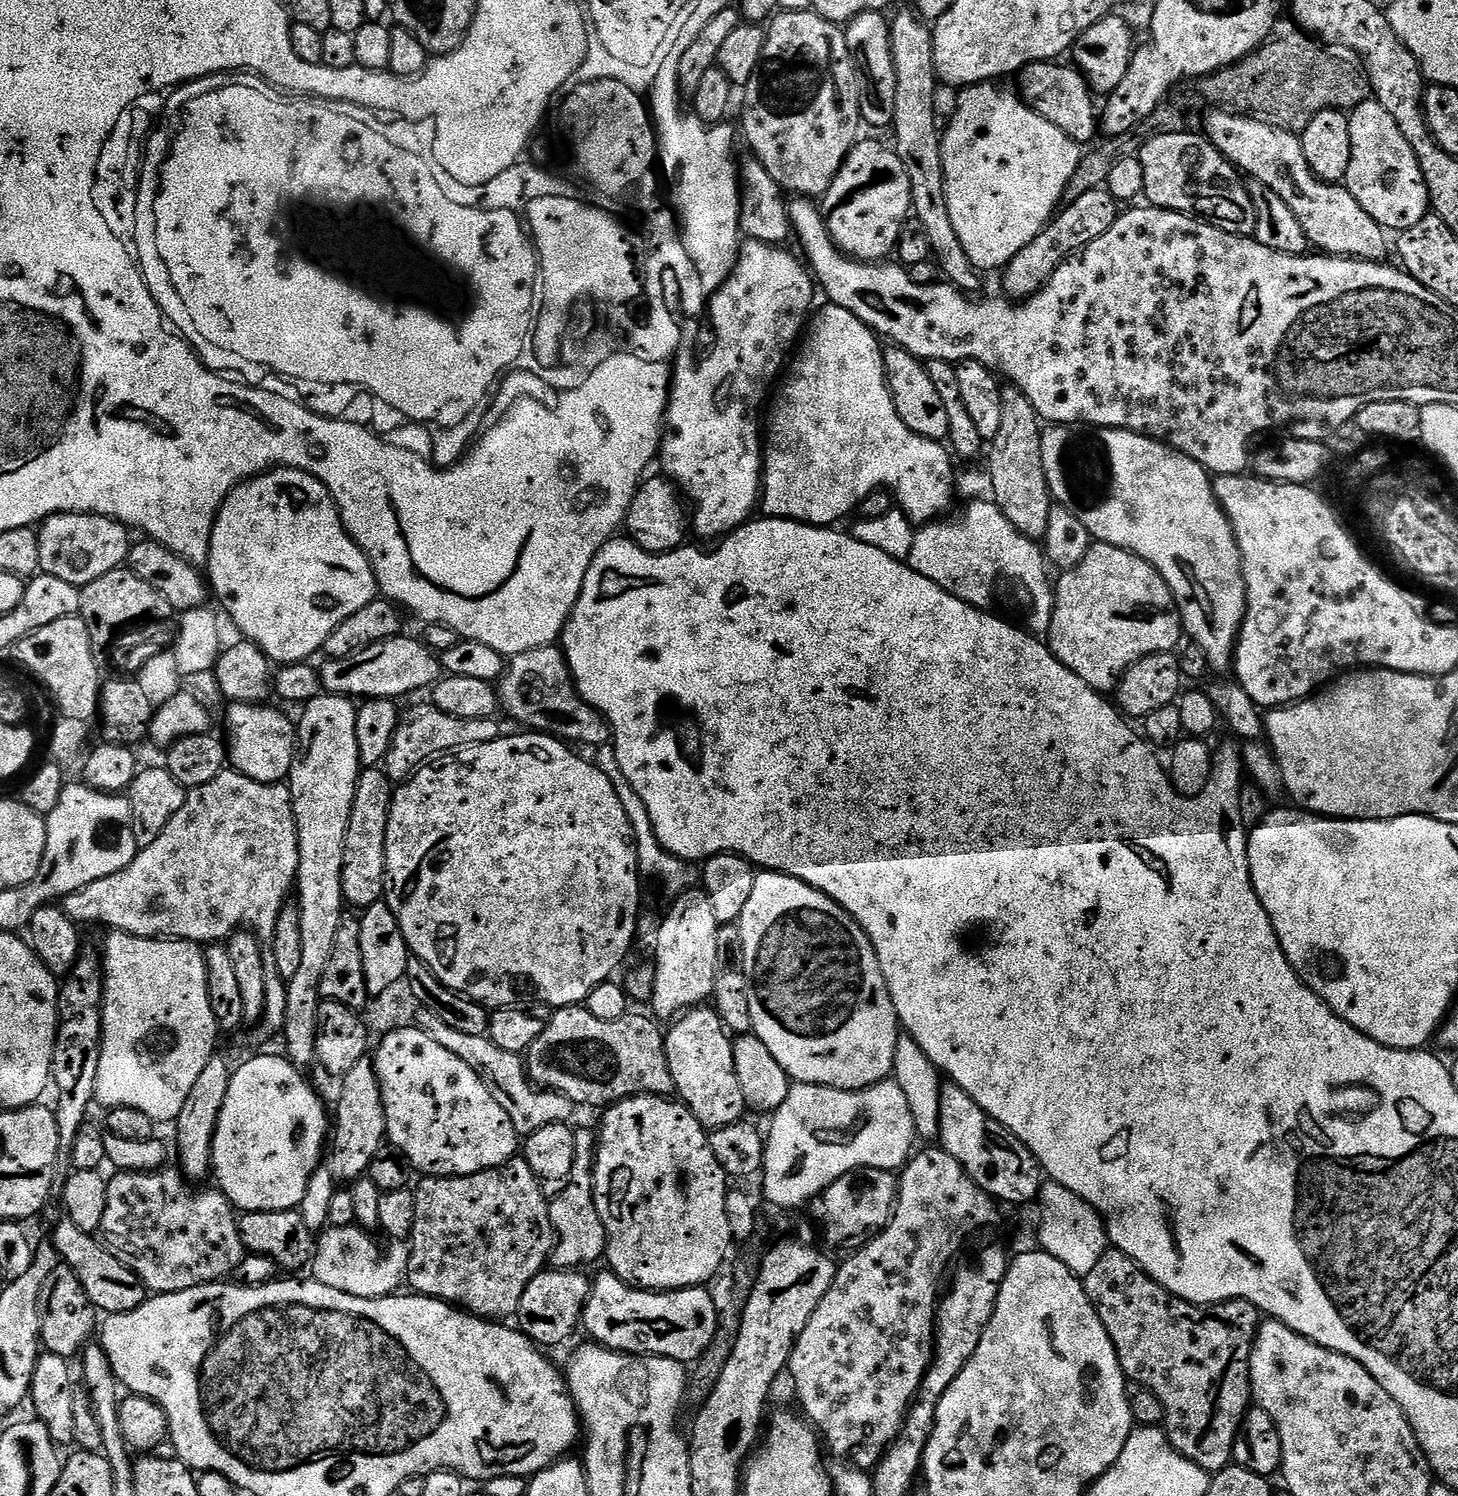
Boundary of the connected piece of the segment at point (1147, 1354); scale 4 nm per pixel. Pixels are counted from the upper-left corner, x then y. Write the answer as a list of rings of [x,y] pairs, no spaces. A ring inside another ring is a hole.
[[[1109,1247],[1108,1251],[1102,1254],[1102,1258],[1095,1263],[1094,1270],[1088,1276],[1083,1277],[1084,1289],[1102,1322],[1106,1326],[1106,1334],[1110,1334],[1110,1342],[1114,1342],[1114,1350],[1118,1354],[1118,1362],[1122,1366],[1125,1377],[1129,1381],[1141,1384],[1144,1388],[1149,1388],[1162,1402],[1164,1407],[1163,1427],[1168,1433],[1169,1442],[1187,1459],[1194,1461],[1198,1467],[1203,1468],[1209,1474],[1215,1474],[1227,1468],[1233,1463],[1232,1451],[1236,1445],[1236,1435],[1240,1432],[1240,1424],[1244,1420],[1244,1415],[1248,1412],[1250,1401],[1252,1400],[1252,1383],[1250,1382],[1250,1370],[1248,1363],[1252,1357],[1252,1347],[1256,1341],[1256,1332],[1262,1323],[1262,1313],[1260,1309],[1252,1305],[1248,1300],[1225,1300],[1223,1304],[1209,1304],[1201,1307],[1192,1304],[1188,1300],[1183,1300],[1177,1296],[1171,1296],[1162,1285],[1154,1278],[1147,1276],[1139,1266],[1131,1260],[1122,1250]]]

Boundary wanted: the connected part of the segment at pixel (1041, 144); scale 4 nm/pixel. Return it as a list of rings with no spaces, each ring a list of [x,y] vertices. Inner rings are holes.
[[[985,82],[961,91],[964,93],[956,100],[956,117],[949,122],[948,128],[946,124],[940,146],[950,222],[954,222],[954,234],[958,234],[962,250],[966,250],[966,258],[970,258],[978,270],[1003,269],[1022,246],[1040,233],[1056,215],[1070,182],[1070,174],[1074,174],[1082,155],[1081,145],[1062,134],[1058,126],[1042,119],[1015,91],[1007,92],[996,87],[1000,86]]]

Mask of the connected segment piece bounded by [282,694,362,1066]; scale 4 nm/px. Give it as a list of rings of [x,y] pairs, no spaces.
[[[321,694],[309,704],[303,705],[298,720],[298,747],[292,757],[292,769],[288,772],[286,787],[292,795],[292,809],[296,819],[296,837],[298,838],[298,870],[296,871],[295,891],[300,891],[298,907],[302,918],[302,963],[298,974],[287,981],[286,1016],[282,1037],[283,1051],[289,1060],[297,1066],[313,1063],[316,1060],[316,1026],[318,1022],[318,1006],[322,999],[320,979],[322,970],[326,970],[326,962],[334,948],[334,934],[338,934],[340,918],[345,911],[342,894],[342,866],[344,865],[344,847],[346,846],[346,830],[350,822],[350,810],[354,806],[356,783],[362,771],[360,764],[360,748],[362,736],[356,722],[357,705],[347,696],[329,696]]]

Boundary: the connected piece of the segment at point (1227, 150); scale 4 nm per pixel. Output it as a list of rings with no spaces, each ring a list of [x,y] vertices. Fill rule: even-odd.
[[[1212,110],[1204,120],[1204,128],[1212,145],[1245,177],[1262,182],[1262,186],[1270,186],[1270,190],[1274,190],[1274,194],[1278,194],[1278,198],[1290,206],[1313,249],[1353,260],[1380,262],[1385,259],[1384,251],[1390,248],[1389,241],[1388,244],[1384,241],[1385,229],[1379,228],[1374,218],[1370,218],[1370,214],[1358,206],[1354,194],[1350,194],[1343,183],[1328,184],[1312,173],[1306,156],[1302,154],[1297,133],[1271,128],[1269,124],[1248,116],[1223,110]]]

